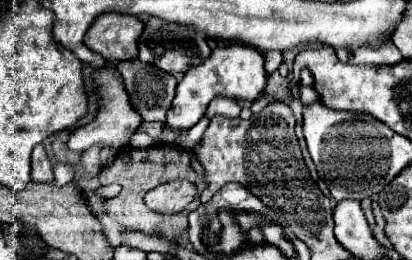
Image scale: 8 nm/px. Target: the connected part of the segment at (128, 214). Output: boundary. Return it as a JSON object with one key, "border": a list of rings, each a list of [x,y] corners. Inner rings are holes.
{"border":[[[121,150],[117,154],[117,158],[113,160],[113,164],[109,164],[107,168],[101,170],[99,174],[99,180],[101,184],[121,184],[121,192],[119,196],[111,198],[111,200],[105,200],[103,202],[103,210],[107,216],[111,216],[115,222],[119,222],[121,226],[125,226],[127,230],[135,230],[135,232],[143,232],[143,234],[149,234],[149,236],[163,236],[167,240],[177,240],[177,236],[181,236],[181,232],[187,228],[187,220],[185,216],[161,216],[161,214],[155,214],[155,212],[149,212],[147,206],[143,204],[143,196],[163,184],[163,182],[169,182],[169,180],[177,180],[177,178],[185,178],[185,180],[191,180],[195,182],[197,190],[205,190],[207,188],[207,182],[205,182],[205,170],[203,166],[197,162],[197,158],[191,158],[189,164],[155,164],[155,162],[133,162],[133,160],[127,160],[127,154],[131,154],[131,150]]]}

